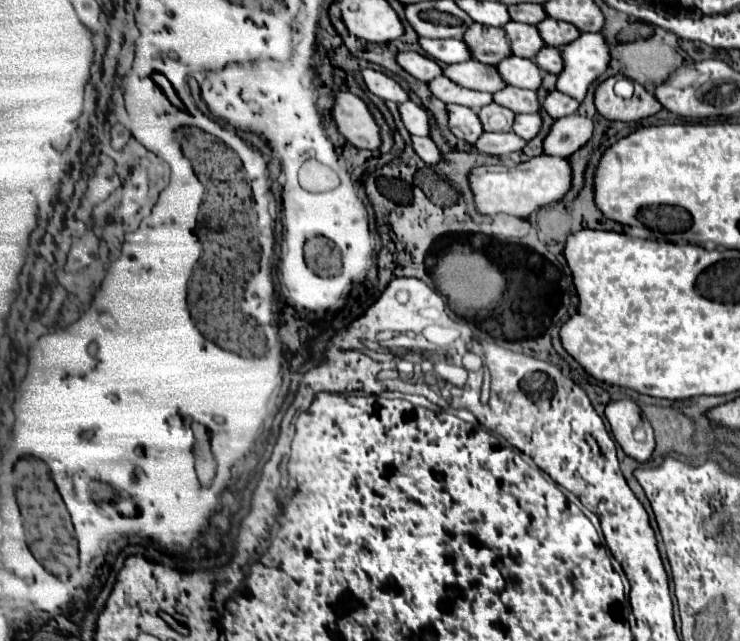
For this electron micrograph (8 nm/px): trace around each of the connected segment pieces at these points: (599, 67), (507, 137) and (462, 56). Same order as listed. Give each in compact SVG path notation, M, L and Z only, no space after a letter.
M586 32L562 48L562 58L564 70L558 74L556 88L582 102L588 86L606 72L610 50L602 32Z
M484 132L474 146L484 154L504 156L504 154L520 152L526 146L526 142L522 138L518 138L514 132L496 132L496 134Z
M420 38L420 46L426 50L428 56L432 56L438 62L454 64L454 62L466 62L472 58L470 48L464 40L432 40L432 38Z

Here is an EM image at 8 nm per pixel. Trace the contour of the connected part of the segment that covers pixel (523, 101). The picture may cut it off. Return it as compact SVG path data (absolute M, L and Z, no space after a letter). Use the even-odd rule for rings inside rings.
M506 86L494 94L494 102L510 108L514 114L538 112L538 94L534 90L522 90L516 86Z

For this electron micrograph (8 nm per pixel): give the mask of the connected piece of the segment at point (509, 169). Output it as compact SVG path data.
M550 154L534 156L528 162L520 164L496 164L480 166L470 174L470 188L476 198L476 208L482 214L512 214L518 218L528 218L532 212L560 202L572 188L572 164L568 158L558 158Z

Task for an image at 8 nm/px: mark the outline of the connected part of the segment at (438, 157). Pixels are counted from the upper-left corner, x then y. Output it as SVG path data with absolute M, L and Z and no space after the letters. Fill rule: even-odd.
M412 136L414 142L414 150L416 154L432 168L438 166L438 162L442 162L442 150L434 144L432 138L420 138L420 136Z

